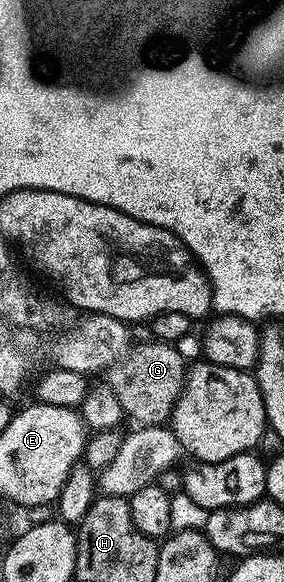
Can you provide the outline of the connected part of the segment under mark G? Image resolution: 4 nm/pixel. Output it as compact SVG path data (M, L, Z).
M165 342L142 344L109 369L108 385L119 399L125 415L138 426L162 426L173 417L175 404L187 384L188 363L175 345Z

